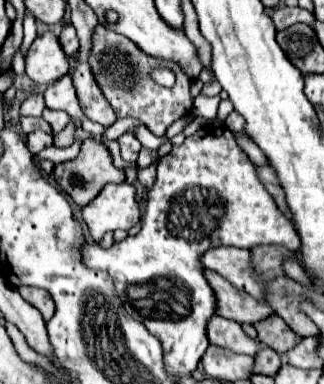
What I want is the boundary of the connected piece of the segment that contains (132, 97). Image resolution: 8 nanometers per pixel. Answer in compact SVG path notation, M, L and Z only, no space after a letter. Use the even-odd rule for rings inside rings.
M99 24L97 30L93 32L93 48L91 48L89 62L93 66L93 74L97 78L99 88L103 90L107 102L113 106L113 110L117 112L117 116L119 118L121 116L139 118L141 122L145 122L145 126L155 136L163 136L165 130L175 120L179 120L181 116L185 116L185 114L191 112L191 104L193 104L193 96L189 94L191 78L181 70L181 66L177 62L165 64L161 58L153 58L153 56L141 52L125 36L109 30L103 24ZM153 66L169 66L175 72L175 76L177 76L175 86L167 90L167 88L155 84L149 78L149 68L153 68Z

